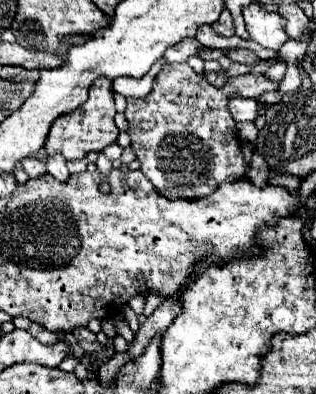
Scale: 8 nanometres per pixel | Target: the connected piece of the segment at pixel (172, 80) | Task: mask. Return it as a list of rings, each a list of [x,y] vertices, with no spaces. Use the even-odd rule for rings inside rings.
[[[188,62],[166,64],[156,76],[152,92],[146,98],[128,98],[124,112],[130,124],[130,148],[156,192],[170,200],[196,200],[212,194],[222,182],[242,178],[248,168],[244,166],[242,142],[228,110],[228,100],[234,96],[258,98],[260,90],[274,92],[278,86],[278,82],[272,82],[264,74],[246,74],[230,78],[222,88],[214,88]]]

